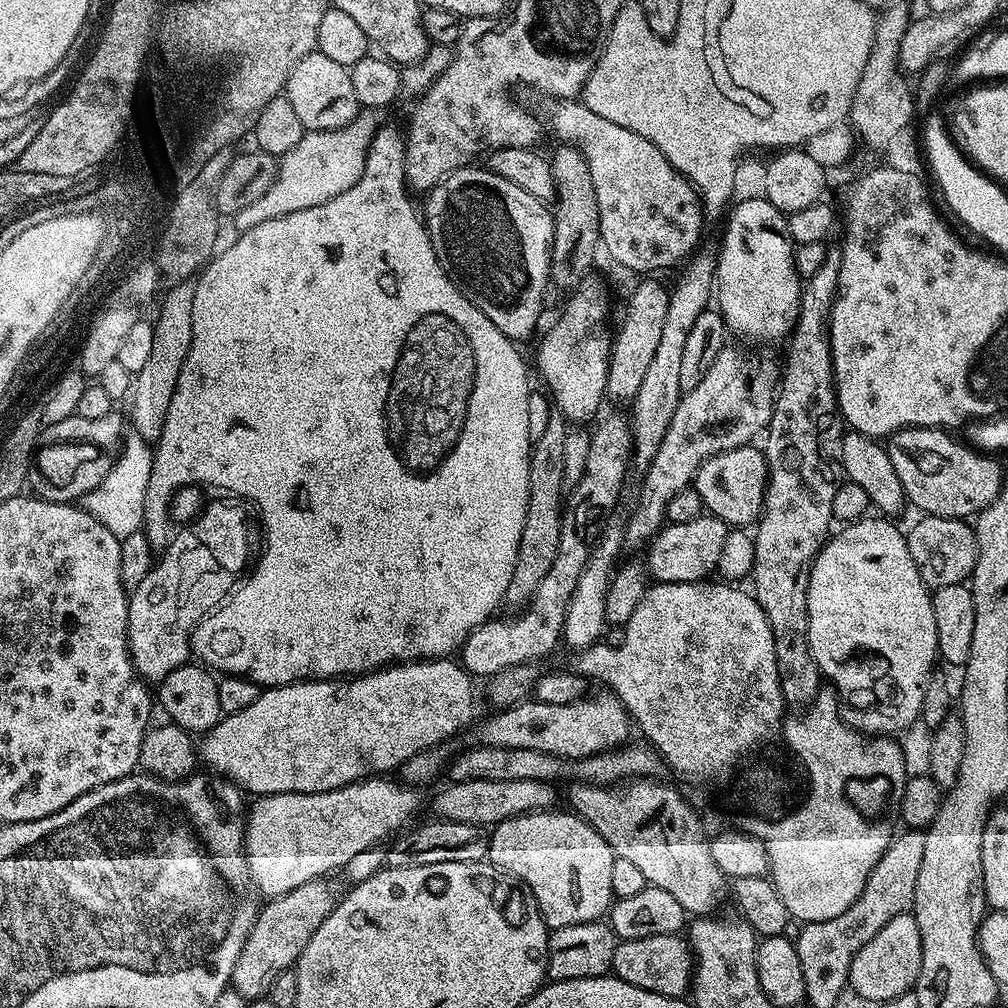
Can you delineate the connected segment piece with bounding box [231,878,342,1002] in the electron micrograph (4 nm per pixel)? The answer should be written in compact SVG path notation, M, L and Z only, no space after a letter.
M321 878L306 882L281 896L273 896L265 903L268 904L265 908L259 909L256 922L250 930L250 938L232 971L231 987L236 988L237 994L245 1002L267 997L268 991L272 989L274 978L278 978L278 974L289 971L295 965L302 950L306 950L306 942L310 942L310 938L314 938L314 930L318 930L318 926L322 926L322 922L326 922L326 918L336 908L341 896L341 889L336 889L336 884L332 878Z

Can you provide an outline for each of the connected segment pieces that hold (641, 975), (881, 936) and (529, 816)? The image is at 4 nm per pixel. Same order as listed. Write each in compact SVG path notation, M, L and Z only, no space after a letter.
M680 934L620 940L614 950L611 975L617 976L622 982L630 982L630 986L638 986L654 994L684 998L689 995L694 975L692 949L689 948L687 939Z
M895 916L858 950L854 962L850 966L848 982L851 991L856 991L864 1000L873 1000L879 1006L884 1000L898 998L902 994L913 991L916 979L922 966L922 938L918 934L916 917Z
M565 810L528 812L525 816L512 816L491 829L487 859L495 868L515 876L532 892L538 910L549 929L578 926L582 922L600 920L614 903L610 877L614 874L616 856L612 848L586 821L575 812Z

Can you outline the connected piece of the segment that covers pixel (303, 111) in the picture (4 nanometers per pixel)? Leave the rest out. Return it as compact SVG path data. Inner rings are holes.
M318 50L306 54L306 58L302 58L298 66L294 66L288 79L286 95L290 106L294 106L295 112L298 113L302 126L310 132L344 128L362 111L354 94L354 84L350 82L349 69L326 58L326 54Z

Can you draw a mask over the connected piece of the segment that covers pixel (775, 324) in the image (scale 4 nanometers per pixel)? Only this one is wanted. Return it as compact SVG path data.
M744 200L727 213L728 225L724 228L724 241L716 256L715 299L720 300L718 311L724 317L727 331L744 340L780 340L791 336L800 309L802 278L796 272L794 245L788 239L788 221L769 200Z

